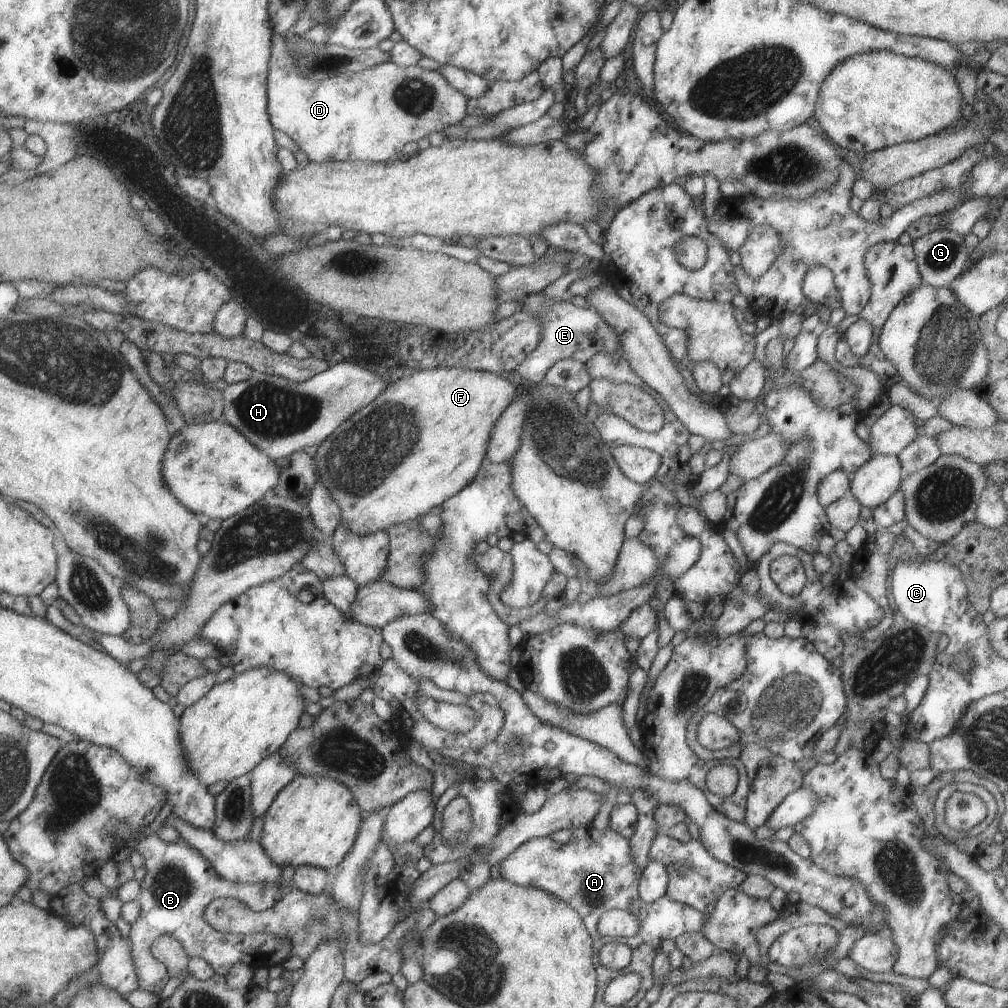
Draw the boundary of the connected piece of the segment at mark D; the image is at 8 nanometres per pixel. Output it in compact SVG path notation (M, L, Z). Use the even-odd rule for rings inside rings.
M283 36L275 37L275 42L270 44L270 57L268 60L268 73L266 78L266 109L271 126L274 129L284 132L298 148L304 152L309 161L323 162L323 161L367 161L367 162L385 162L389 160L395 161L397 159L398 151L407 142L417 142L419 138L427 136L433 132L441 133L442 130L459 122L466 114L468 98L463 96L461 92L454 89L437 71L428 71L422 69L418 65L409 65L400 67L391 61L380 62L379 65L364 68L358 73L341 73L337 76L330 76L322 81L312 81L305 78L298 73L296 69L296 61L289 56L287 45Z

